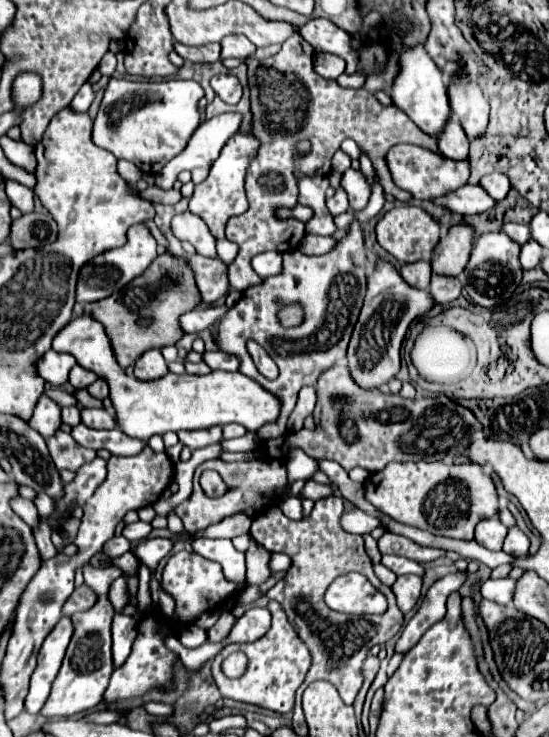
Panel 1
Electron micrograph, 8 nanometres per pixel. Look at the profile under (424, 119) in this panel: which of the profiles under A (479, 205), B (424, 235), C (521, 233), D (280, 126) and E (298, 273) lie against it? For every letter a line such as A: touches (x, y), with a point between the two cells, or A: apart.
A: apart
B: apart
C: apart
D: touches (412, 121)
E: apart

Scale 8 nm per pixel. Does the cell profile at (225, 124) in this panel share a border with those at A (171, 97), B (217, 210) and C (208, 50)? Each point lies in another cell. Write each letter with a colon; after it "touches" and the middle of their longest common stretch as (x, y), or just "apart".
A: touches (182, 151)
B: touches (220, 150)
C: apart

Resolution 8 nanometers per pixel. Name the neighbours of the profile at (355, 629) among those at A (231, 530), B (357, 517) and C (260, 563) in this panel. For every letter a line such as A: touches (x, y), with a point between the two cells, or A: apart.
A: touches (251, 525)
B: touches (346, 530)
C: touches (261, 546)

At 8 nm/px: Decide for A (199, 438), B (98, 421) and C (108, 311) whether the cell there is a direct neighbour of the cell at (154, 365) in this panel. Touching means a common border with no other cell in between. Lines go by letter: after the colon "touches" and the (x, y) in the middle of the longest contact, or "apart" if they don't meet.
A: apart
B: apart
C: touches (143, 352)

